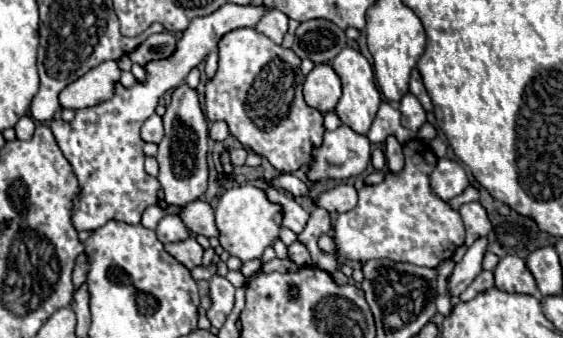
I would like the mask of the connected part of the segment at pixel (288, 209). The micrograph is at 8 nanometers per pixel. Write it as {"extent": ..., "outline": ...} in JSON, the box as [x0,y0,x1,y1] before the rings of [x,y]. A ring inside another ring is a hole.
{"extent":[263,187,309,233],"outline":[[[265,187],[263,191],[265,191],[265,195],[267,195],[267,199],[271,203],[281,207],[281,215],[283,215],[281,225],[291,229],[293,233],[301,233],[305,223],[307,223],[307,219],[309,219],[309,213],[305,209],[301,209],[289,195],[281,193],[277,187]]]}

